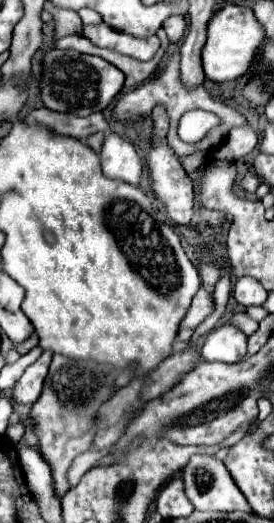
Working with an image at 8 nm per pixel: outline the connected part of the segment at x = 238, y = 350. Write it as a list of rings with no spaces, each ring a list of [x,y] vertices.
[[[225,323],[203,339],[201,353],[205,361],[239,363],[247,357],[247,335],[237,327]]]

